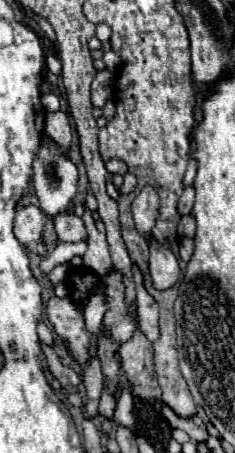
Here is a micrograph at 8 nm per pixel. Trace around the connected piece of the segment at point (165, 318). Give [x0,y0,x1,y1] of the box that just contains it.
[154,312,196,418]

